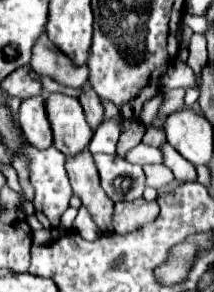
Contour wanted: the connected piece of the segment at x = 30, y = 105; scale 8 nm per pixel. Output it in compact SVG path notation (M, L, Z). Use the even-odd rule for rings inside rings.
M40 95L22 101L18 121L20 121L20 127L22 127L24 135L26 135L26 139L34 147L48 149L52 145L52 131L50 131L48 119L46 119L44 99Z

